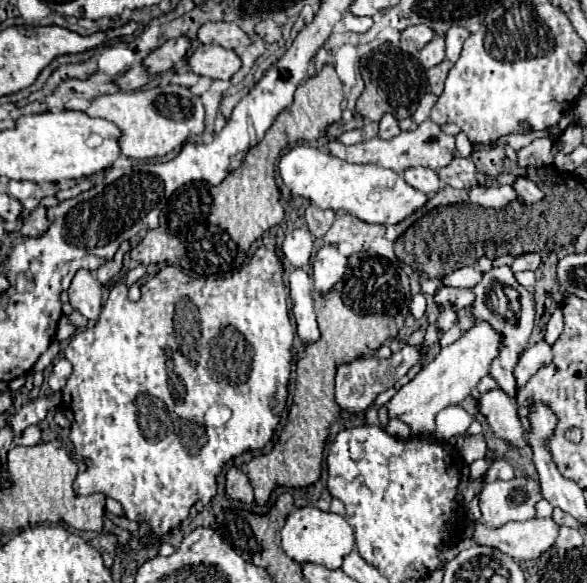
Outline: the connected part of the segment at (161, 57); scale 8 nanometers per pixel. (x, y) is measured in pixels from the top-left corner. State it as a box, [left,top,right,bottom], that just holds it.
[142,36,190,74]

